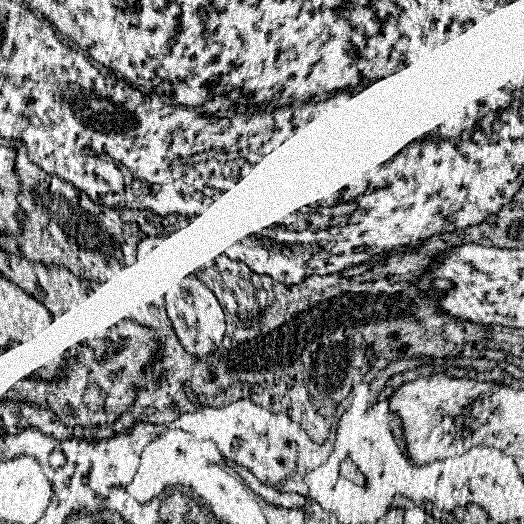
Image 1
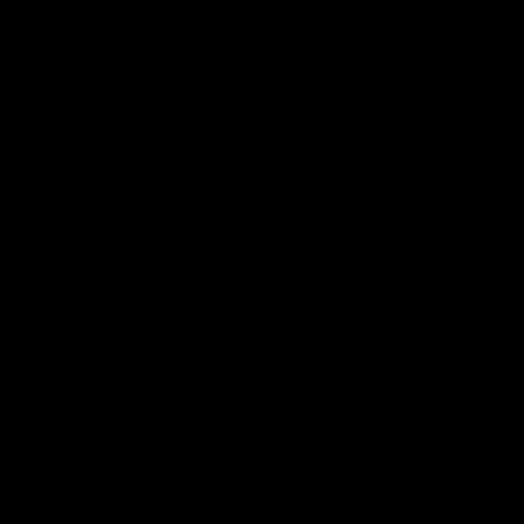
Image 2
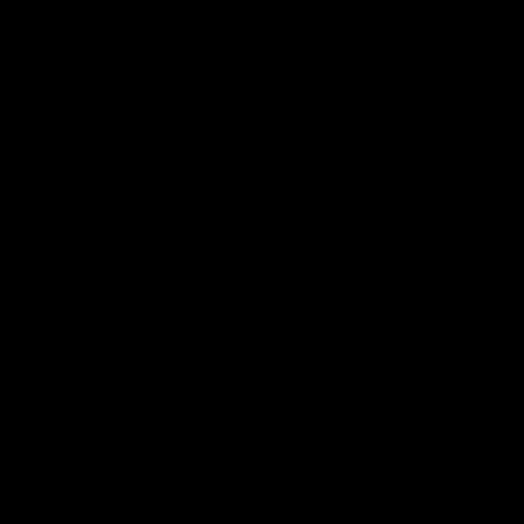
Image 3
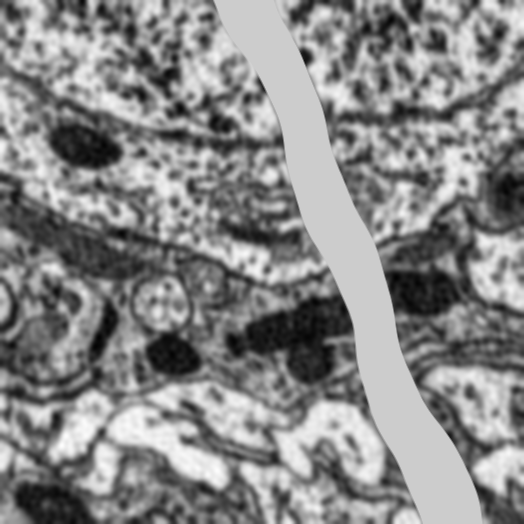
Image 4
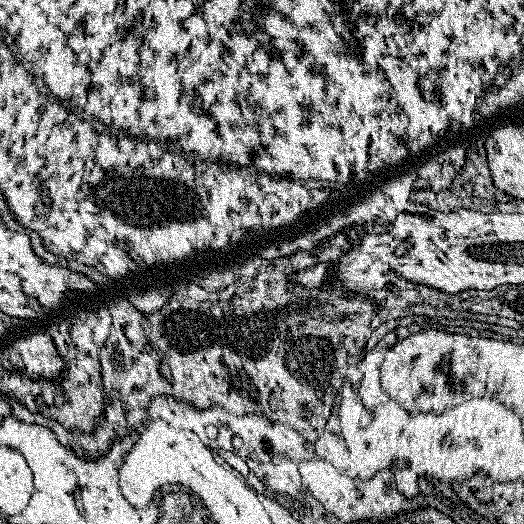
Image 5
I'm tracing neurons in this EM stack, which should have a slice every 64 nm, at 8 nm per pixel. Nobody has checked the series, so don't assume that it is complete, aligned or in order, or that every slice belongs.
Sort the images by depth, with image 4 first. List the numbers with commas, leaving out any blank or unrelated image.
4, 1, 5

